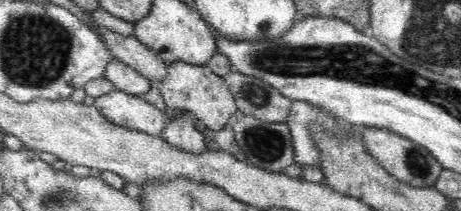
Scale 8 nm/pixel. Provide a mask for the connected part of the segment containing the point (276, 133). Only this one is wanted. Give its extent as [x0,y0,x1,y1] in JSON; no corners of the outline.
[229,110,294,174]

